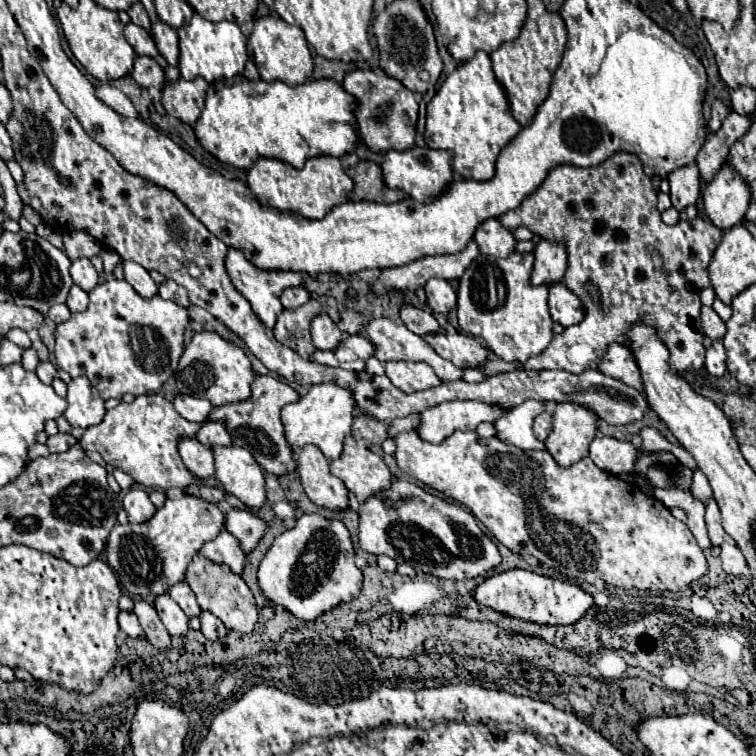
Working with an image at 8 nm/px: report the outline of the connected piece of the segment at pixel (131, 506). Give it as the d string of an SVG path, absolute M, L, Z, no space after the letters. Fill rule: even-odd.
M140 488L128 490L128 494L122 500L122 506L124 506L126 514L128 514L128 520L134 522L134 524L150 520L154 516L154 512L156 512L156 506L150 502L148 494L144 490L140 490Z

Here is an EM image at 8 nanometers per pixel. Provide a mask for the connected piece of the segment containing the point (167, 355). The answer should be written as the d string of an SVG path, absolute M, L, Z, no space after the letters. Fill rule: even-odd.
M110 278L96 286L90 292L90 306L80 314L72 314L68 322L58 324L56 328L56 360L62 370L72 378L88 376L92 386L100 392L104 400L122 398L126 392L140 396L156 392L176 370L178 360L184 350L184 330L190 322L188 308L162 300L160 296L142 298L126 280Z

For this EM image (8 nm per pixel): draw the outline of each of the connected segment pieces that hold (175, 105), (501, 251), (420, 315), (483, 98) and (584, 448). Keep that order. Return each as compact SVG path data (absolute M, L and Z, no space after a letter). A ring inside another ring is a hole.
M204 78L196 80L176 80L166 82L162 88L162 106L166 112L186 124L194 124L204 108L204 96L208 82Z
M488 218L486 222L482 222L474 234L474 240L478 242L482 254L498 258L508 258L516 246L512 232L506 230L496 218Z
M410 304L400 306L400 318L406 324L406 328L412 330L414 334L418 334L418 336L440 330L436 318L430 312L424 312L424 310L420 310L416 306L410 306Z
M476 52L472 60L460 64L428 102L424 140L430 148L450 150L454 154L452 170L462 178L490 180L498 152L522 130L510 114L504 88L494 76L490 56Z
M576 402L556 404L552 418L554 430L546 438L546 450L560 466L572 466L588 454L588 446L598 432L598 418Z

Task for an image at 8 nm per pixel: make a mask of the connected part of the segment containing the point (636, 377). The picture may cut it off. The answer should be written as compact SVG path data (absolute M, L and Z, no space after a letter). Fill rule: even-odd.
M608 344L606 354L600 358L598 370L602 374L608 374L608 376L628 384L628 386L634 386L638 390L642 388L638 366L636 366L630 350L622 344Z

